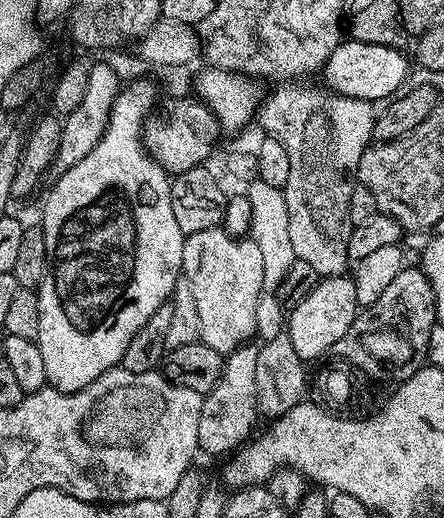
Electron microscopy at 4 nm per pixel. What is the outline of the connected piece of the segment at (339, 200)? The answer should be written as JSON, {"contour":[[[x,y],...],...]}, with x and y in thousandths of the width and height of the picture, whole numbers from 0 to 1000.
{"contour":[[[649,160],[642,168],[608,178],[597,191],[592,185],[581,207],[581,237],[586,230],[588,255],[595,261],[635,272],[644,297],[653,303],[653,342],[635,367],[644,380],[644,411],[653,411],[653,465],[662,473],[667,498],[689,504],[689,512],[707,512],[707,527],[736,535],[777,529],[788,515],[784,483],[795,442],[788,380],[791,369],[806,355],[806,311],[815,311],[815,295],[840,274],[847,214],[827,191],[761,183],[745,172],[721,168]]]}

